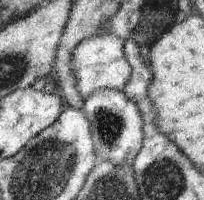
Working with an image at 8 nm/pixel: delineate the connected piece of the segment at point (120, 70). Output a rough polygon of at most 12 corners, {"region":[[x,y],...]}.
{"region":[[83,39],[68,67],[82,99],[123,90],[132,67],[125,41]]}

